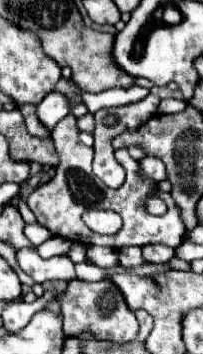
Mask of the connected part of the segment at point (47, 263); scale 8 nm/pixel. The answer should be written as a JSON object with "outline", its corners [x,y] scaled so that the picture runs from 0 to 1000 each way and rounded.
{"outline":[[[128,698],[108,709],[79,709],[79,737],[89,737],[99,760],[128,777],[148,777],[177,799],[266,794],[266,788],[345,794],[374,782],[365,777],[365,743],[325,720],[217,732],[187,720],[177,698]]]}

